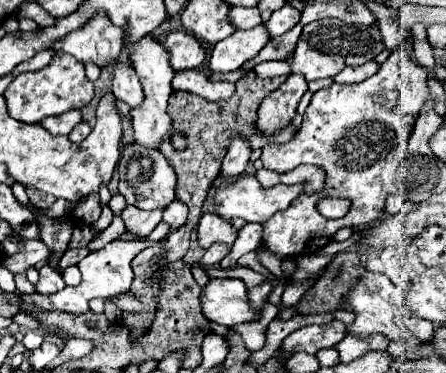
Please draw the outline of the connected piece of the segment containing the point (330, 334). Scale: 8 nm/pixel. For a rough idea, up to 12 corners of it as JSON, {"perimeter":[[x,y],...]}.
{"perimeter":[[333,319],[293,331],[283,351],[317,353],[335,347],[347,327]]}

